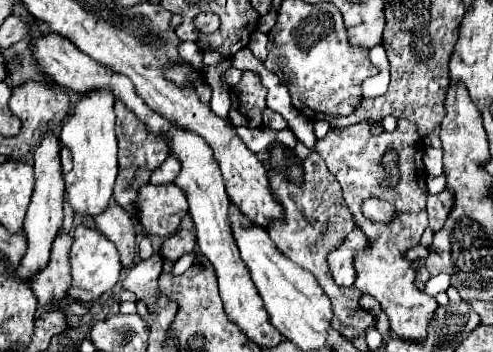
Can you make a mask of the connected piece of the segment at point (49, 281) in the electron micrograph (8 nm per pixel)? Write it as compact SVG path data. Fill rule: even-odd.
M59 231L51 247L47 267L33 275L31 289L35 291L39 305L51 305L53 301L61 301L67 295L67 289L71 285L71 265L69 265L71 245L73 237L69 233Z

